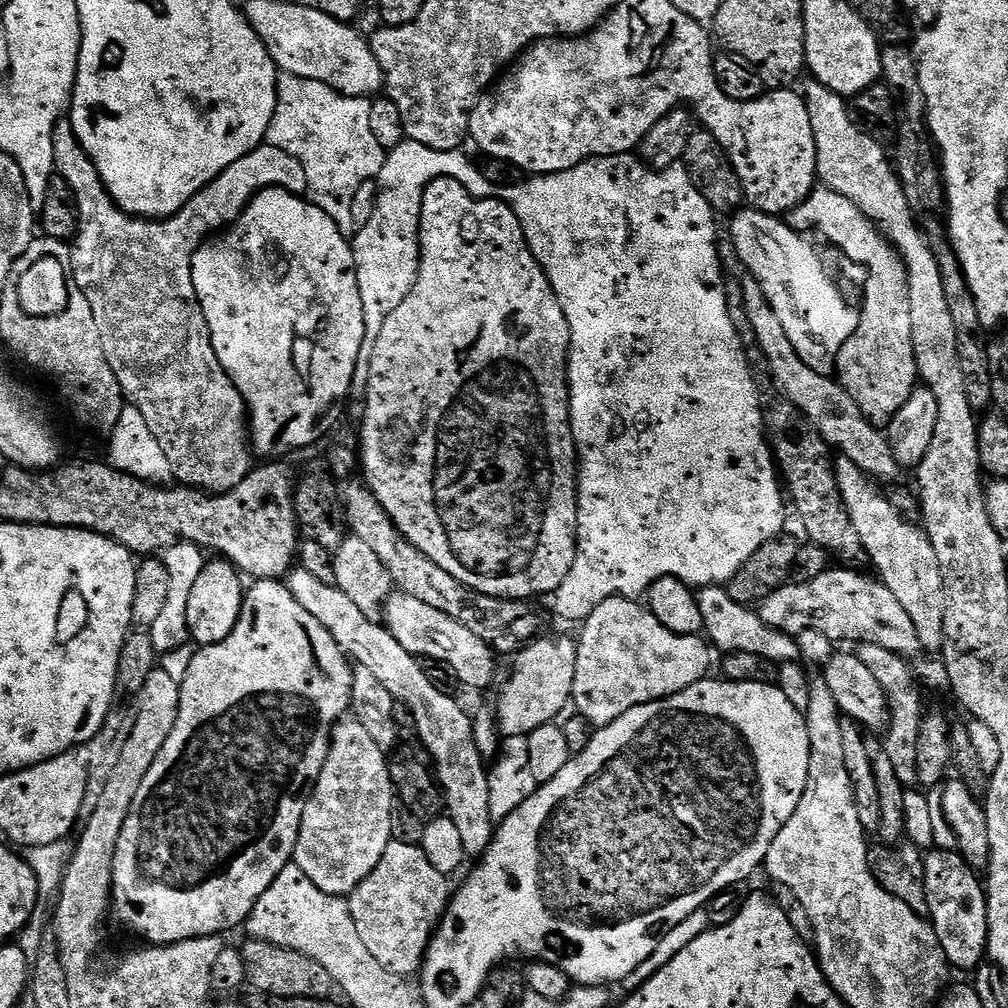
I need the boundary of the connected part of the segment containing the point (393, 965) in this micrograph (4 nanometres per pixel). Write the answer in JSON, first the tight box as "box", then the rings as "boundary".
{"box":[347,840,454,978],"boundary":[[[393,840],[386,846],[378,866],[347,897],[362,943],[386,970],[405,978],[419,973],[436,925],[454,895],[448,883],[449,877],[430,866],[430,858],[426,858],[421,845]]]}

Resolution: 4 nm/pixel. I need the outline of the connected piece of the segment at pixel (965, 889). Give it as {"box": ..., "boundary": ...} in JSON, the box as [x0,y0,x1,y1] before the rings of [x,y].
{"box":[924,850,988,968],"boundary":[[[932,850],[924,856],[924,881],[926,902],[932,929],[938,934],[938,942],[946,954],[949,965],[956,968],[976,968],[985,963],[988,951],[988,894],[985,885],[976,876],[972,865],[964,861],[959,851]]]}

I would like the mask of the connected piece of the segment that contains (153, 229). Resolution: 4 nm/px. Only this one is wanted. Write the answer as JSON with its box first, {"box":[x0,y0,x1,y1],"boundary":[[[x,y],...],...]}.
{"box":[54,118,308,494],"boundary":[[[61,118],[54,126],[54,166],[56,167],[55,175],[67,182],[70,190],[76,196],[76,205],[80,215],[80,231],[77,232],[75,241],[70,248],[70,276],[74,281],[75,287],[76,284],[80,287],[80,292],[84,295],[85,302],[92,307],[90,319],[96,323],[96,329],[102,342],[102,350],[106,354],[106,362],[110,366],[110,370],[114,370],[114,378],[118,378],[125,401],[131,407],[137,408],[140,411],[142,418],[146,420],[146,426],[150,426],[150,434],[154,434],[158,446],[162,446],[166,458],[172,463],[173,477],[183,487],[199,490],[204,494],[229,492],[234,486],[238,486],[238,482],[242,482],[242,478],[246,478],[254,467],[254,452],[250,447],[250,417],[244,407],[242,394],[236,389],[234,382],[226,374],[222,362],[218,362],[218,354],[214,354],[212,335],[208,329],[206,314],[202,314],[202,306],[198,302],[196,291],[194,290],[192,256],[213,234],[219,233],[221,230],[235,224],[237,218],[244,212],[244,207],[262,190],[267,188],[285,188],[287,192],[292,192],[296,196],[304,196],[308,192],[308,183],[306,182],[306,170],[302,170],[302,162],[298,162],[298,158],[287,156],[282,150],[278,150],[265,142],[260,147],[254,149],[249,156],[238,158],[238,162],[234,162],[226,170],[222,170],[222,174],[218,178],[211,180],[194,198],[190,198],[190,202],[186,202],[186,206],[182,206],[182,210],[178,210],[172,216],[166,216],[159,220],[145,220],[130,216],[112,201],[110,194],[104,188],[102,178],[98,174],[92,159],[82,150],[78,138],[73,134],[72,121],[68,118]]]}

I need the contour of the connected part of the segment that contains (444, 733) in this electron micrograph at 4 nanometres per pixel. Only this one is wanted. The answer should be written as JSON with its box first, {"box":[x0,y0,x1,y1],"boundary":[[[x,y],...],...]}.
{"box":[286,567,494,858],"boundary":[[[301,567],[288,573],[286,583],[298,606],[302,606],[306,614],[314,614],[314,618],[318,618],[318,622],[330,630],[330,638],[334,638],[344,655],[359,667],[371,670],[397,703],[411,713],[413,727],[432,756],[432,768],[442,791],[447,817],[454,822],[454,826],[458,826],[465,853],[473,858],[483,856],[492,844],[494,822],[489,810],[489,771],[474,742],[473,717],[470,714],[468,716],[453,695],[448,696],[435,689],[426,677],[421,661],[404,650],[385,625],[366,618],[366,614],[362,614],[362,610],[358,610],[358,606],[354,606],[354,602],[350,602],[350,598],[346,598],[340,588],[314,578],[314,574]]]}

